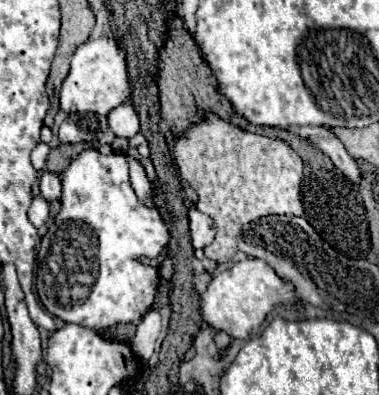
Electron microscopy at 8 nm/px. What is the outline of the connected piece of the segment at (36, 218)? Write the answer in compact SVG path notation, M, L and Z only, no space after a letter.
M35 196L33 204L29 208L29 220L39 228L45 224L47 216L49 216L49 202L43 196Z

